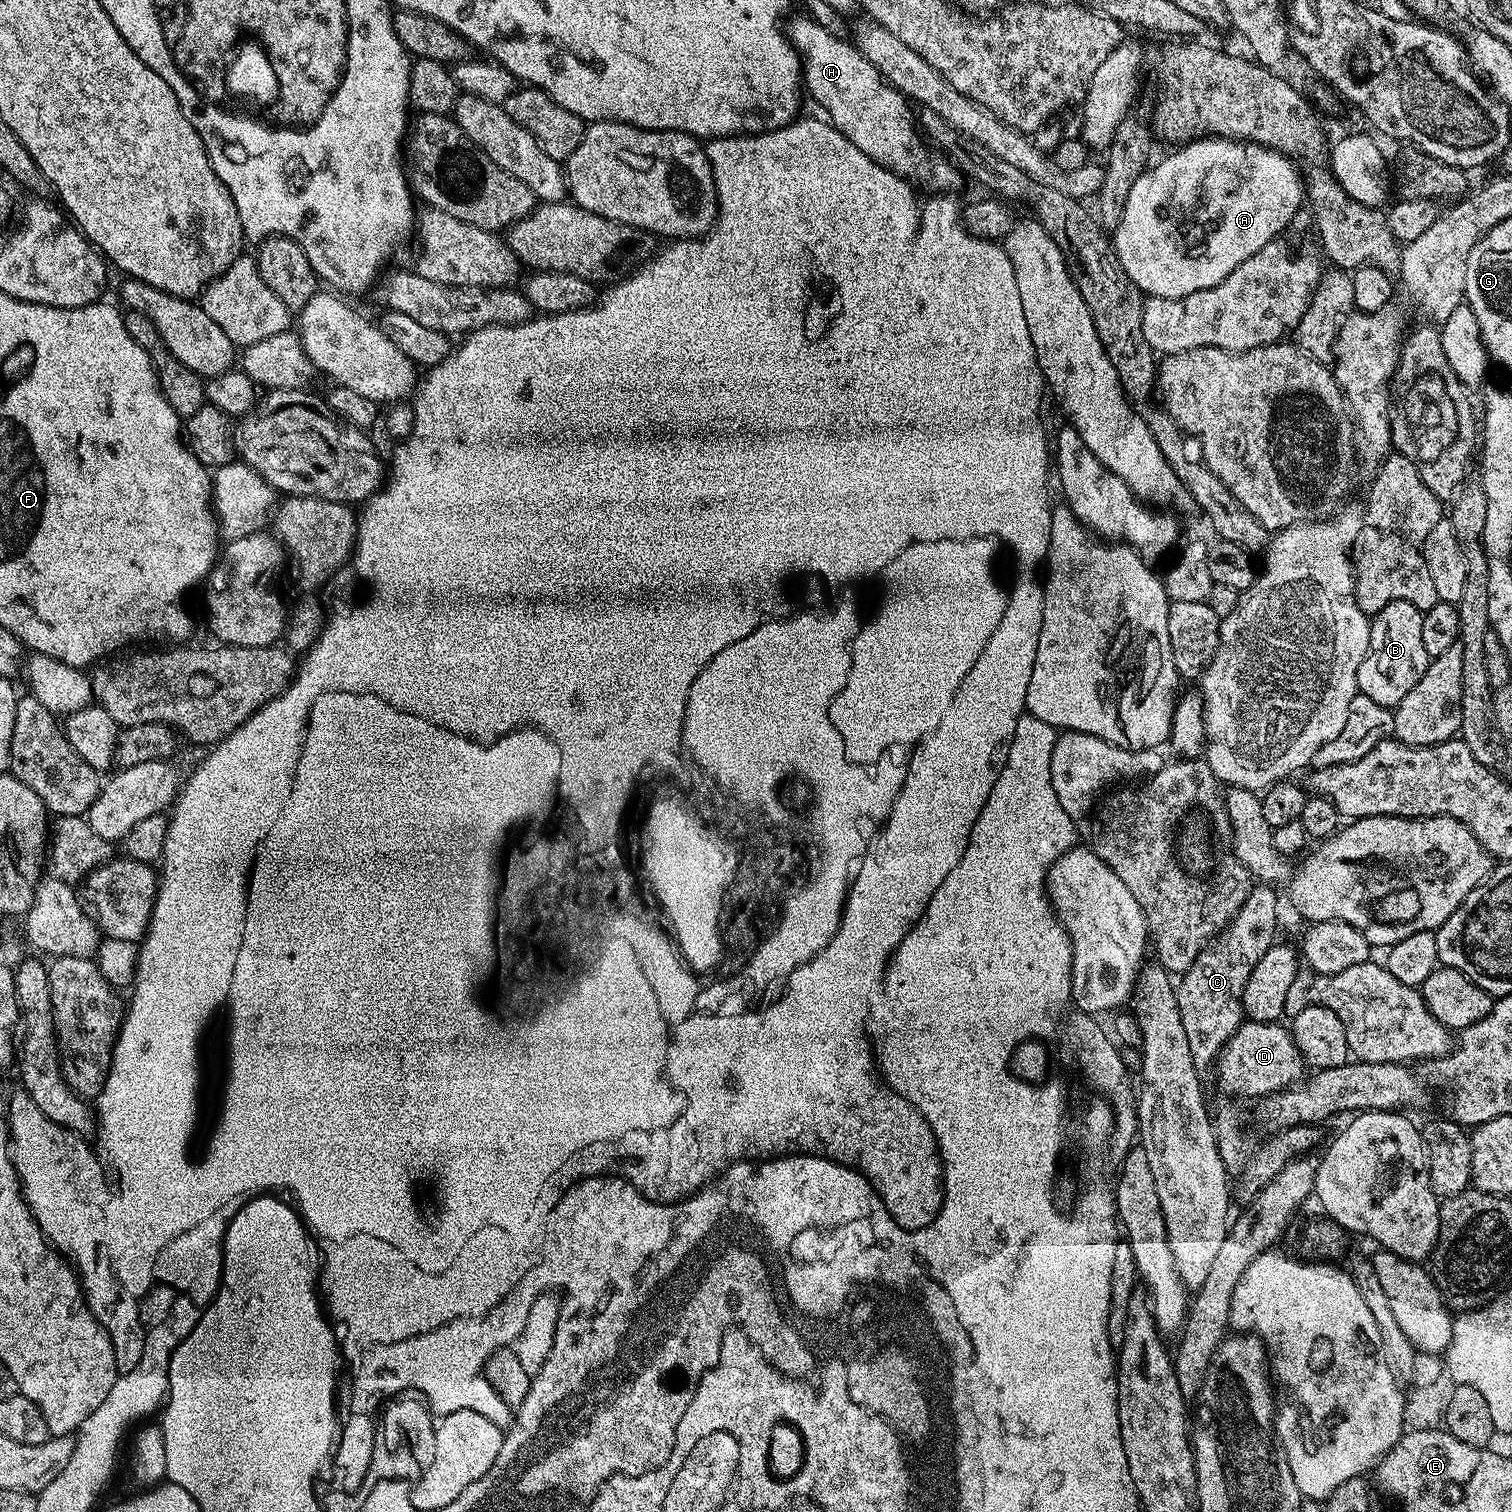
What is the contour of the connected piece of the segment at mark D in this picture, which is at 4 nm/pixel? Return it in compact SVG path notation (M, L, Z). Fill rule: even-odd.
M1254 1020L1241 1024L1216 1057L1216 1084L1228 1096L1263 1098L1305 1079L1306 1065L1291 1031L1283 1023Z

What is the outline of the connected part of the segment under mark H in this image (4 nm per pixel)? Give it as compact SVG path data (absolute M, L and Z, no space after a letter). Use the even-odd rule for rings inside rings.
M800 14L797 20L790 20L786 24L786 35L791 40L792 47L802 57L803 87L806 89L807 95L809 92L824 107L823 115L833 128L837 128L847 140L854 142L854 146L858 146L858 150L862 150L862 154L866 154L866 158L878 162L883 168L889 168L891 172L903 176L909 182L924 179L928 180L928 184L932 188L952 190L948 188L954 187L959 180L962 180L960 169L952 163L951 159L940 154L928 156L927 150L924 149L925 137L918 131L917 121L914 119L914 108L908 97L902 95L893 84L889 84L880 75L880 71L856 49L855 43L851 39L839 40L829 31L824 30L818 22L809 19L804 14Z

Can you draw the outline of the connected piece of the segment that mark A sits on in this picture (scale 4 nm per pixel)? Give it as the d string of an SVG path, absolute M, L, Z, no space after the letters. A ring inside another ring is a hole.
M1201 138L1177 147L1165 160L1160 160L1155 164L1156 161L1137 178L1134 186L1130 186L1130 198L1126 198L1122 222L1118 222L1118 226L1114 229L1114 247L1116 257L1122 262L1122 270L1126 270L1126 274L1139 286L1141 293L1148 296L1181 300L1184 296L1194 294L1198 290L1218 286L1218 282L1222 282L1222 278L1226 278L1226 274L1234 274L1234 270L1238 270L1238 266L1242 266L1242 262L1246 262L1246 258L1258 254L1258 250L1262 250L1262 246L1266 246L1266 242L1277 239L1283 233L1280 231L1291 225L1292 219L1302 209L1306 200L1302 172L1296 161L1280 152L1275 152L1273 148L1264 147L1263 144Z

